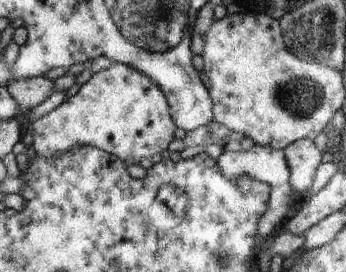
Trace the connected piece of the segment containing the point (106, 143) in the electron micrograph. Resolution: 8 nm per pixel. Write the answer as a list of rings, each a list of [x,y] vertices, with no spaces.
[[[112,62],[110,68],[94,73],[88,82],[81,85],[74,96],[38,120],[26,119],[25,134],[32,134],[30,153],[44,158],[58,158],[74,146],[92,146],[117,156],[124,164],[140,164],[154,154],[167,154],[168,144],[174,140],[175,121],[171,117],[167,97],[154,80],[144,76],[132,66]]]

